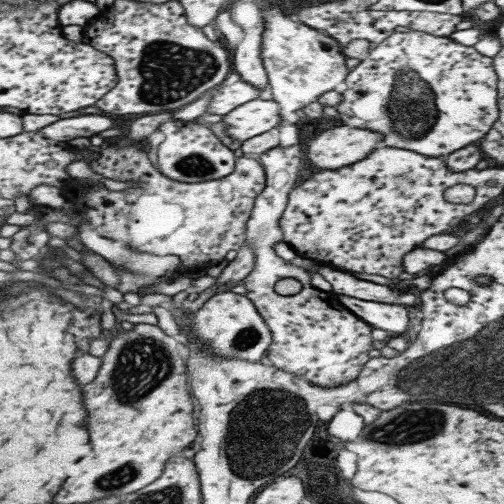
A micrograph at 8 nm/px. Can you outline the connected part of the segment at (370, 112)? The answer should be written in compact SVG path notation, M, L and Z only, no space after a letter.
M393 31L391 35L385 37L385 39L375 45L365 57L360 59L359 63L345 75L343 82L347 89L341 93L341 101L334 106L335 112L337 112L334 118L341 122L341 125L346 128L357 128L371 132L379 132L379 134L381 134L381 139L377 141L377 148L403 148L429 158L444 158L448 154L451 154L451 152L455 152L468 144L478 142L480 138L485 136L485 133L489 131L489 128L492 128L492 125L499 116L497 108L498 98L496 93L497 77L493 70L492 58L483 56L472 46L459 44L451 40L449 37L433 36L419 31Z

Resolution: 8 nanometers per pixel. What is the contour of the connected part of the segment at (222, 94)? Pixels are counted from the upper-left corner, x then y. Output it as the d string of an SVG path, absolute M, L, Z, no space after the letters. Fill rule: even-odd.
M232 78L221 83L213 91L211 99L207 101L205 112L223 116L240 104L260 98L261 94L262 91L259 88L255 88L255 86L251 86L246 82L241 82L240 79Z

